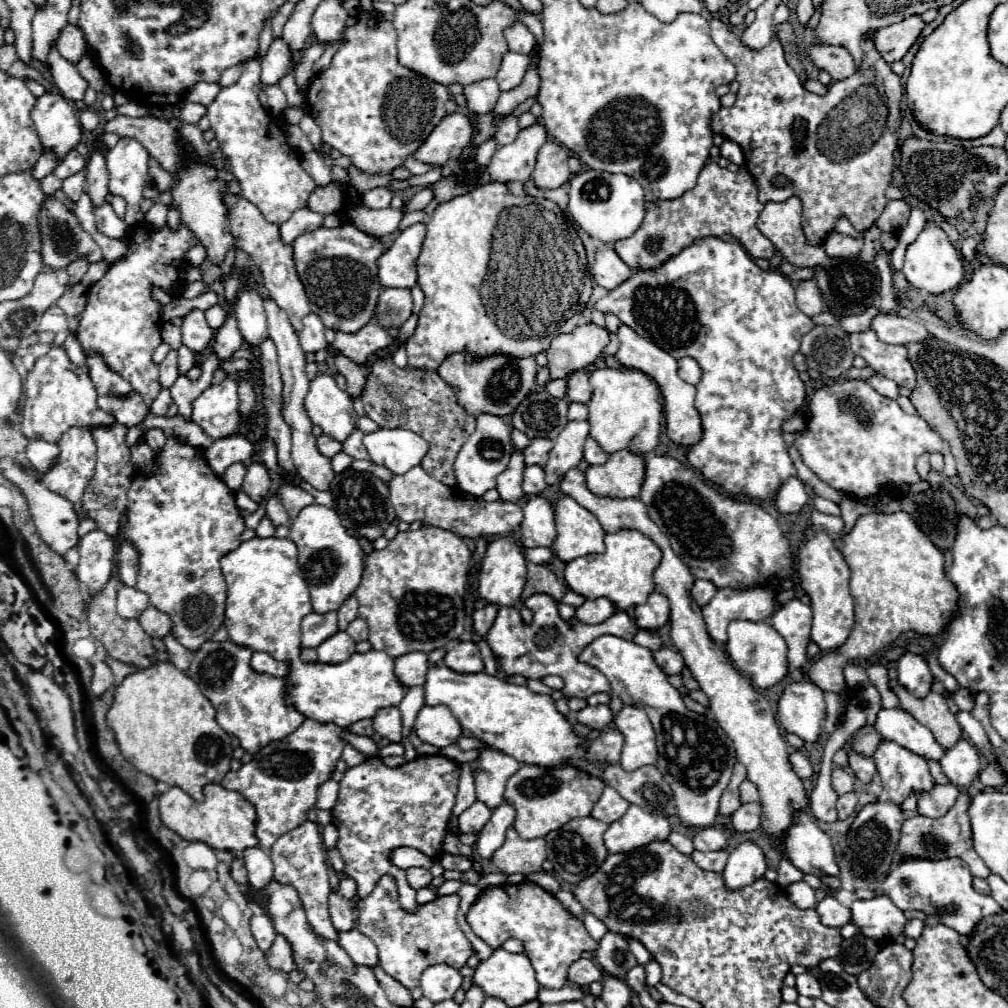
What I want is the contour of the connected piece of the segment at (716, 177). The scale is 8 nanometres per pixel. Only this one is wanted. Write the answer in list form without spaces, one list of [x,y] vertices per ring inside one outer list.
[[[712,161],[702,169],[696,187],[686,191],[682,197],[646,203],[646,217],[640,229],[632,237],[616,241],[614,249],[630,269],[652,269],[662,265],[670,255],[678,253],[694,239],[732,235],[748,251],[748,255],[770,259],[774,255],[774,245],[756,227],[756,219],[762,209],[764,203],[758,201],[758,189],[746,165],[732,173]]]

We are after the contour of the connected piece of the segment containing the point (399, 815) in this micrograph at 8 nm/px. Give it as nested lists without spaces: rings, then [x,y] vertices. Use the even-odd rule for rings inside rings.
[[[344,729],[340,739],[364,755],[364,763],[346,769],[340,781],[338,801],[332,809],[332,823],[340,833],[336,847],[344,859],[344,871],[358,883],[360,897],[370,895],[382,875],[392,875],[398,883],[404,911],[418,911],[416,891],[408,887],[404,869],[392,863],[392,849],[412,847],[432,857],[440,853],[456,801],[460,767],[444,755],[426,755],[392,769],[382,763],[378,745],[370,737]]]

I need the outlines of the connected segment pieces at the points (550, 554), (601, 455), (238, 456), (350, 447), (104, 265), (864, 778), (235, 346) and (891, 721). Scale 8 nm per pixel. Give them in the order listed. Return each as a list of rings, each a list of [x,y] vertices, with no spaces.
[[[534,547],[534,549],[526,549],[526,559],[536,563],[536,565],[548,565],[554,559],[554,551],[546,549],[546,547]]]
[[[588,437],[586,447],[584,447],[584,459],[588,461],[588,465],[600,465],[608,459],[608,453],[602,451],[602,447],[592,437]]]
[[[228,437],[214,441],[206,451],[204,457],[210,465],[210,469],[222,477],[224,471],[234,463],[248,463],[254,457],[254,443],[250,443],[246,437]]]
[[[360,429],[352,431],[352,435],[342,443],[344,445],[344,453],[348,453],[354,459],[368,459],[368,453],[366,453],[366,449],[362,445],[362,437],[364,437],[364,433]]]
[[[98,261],[98,263],[92,263],[90,267],[88,267],[88,271],[86,271],[86,275],[84,275],[84,279],[82,279],[82,283],[86,285],[86,287],[90,287],[92,283],[96,283],[96,281],[100,281],[102,277],[104,277],[104,273],[108,271],[108,267],[110,267],[110,263],[108,261]]]
[[[848,753],[848,765],[850,769],[856,773],[856,777],[862,783],[870,783],[876,777],[876,763],[872,757],[868,755],[856,755],[856,753]]]
[[[234,309],[228,313],[226,317],[226,323],[216,331],[216,337],[214,337],[214,351],[224,357],[224,359],[230,359],[240,347],[242,347],[244,339],[238,331],[238,325],[236,325],[236,317],[234,317]]]
[[[880,709],[874,729],[880,731],[884,739],[906,747],[926,761],[940,763],[940,755],[946,751],[936,743],[934,735],[924,725],[920,725],[910,713],[902,709]]]

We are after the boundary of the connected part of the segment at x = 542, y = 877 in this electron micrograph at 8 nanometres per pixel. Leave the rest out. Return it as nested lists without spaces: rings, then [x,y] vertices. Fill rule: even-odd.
[[[545,872],[530,874],[525,878],[524,881],[526,881],[527,883],[540,885],[540,887],[552,894],[555,894],[560,889],[560,885],[556,881],[556,879],[551,874]]]

